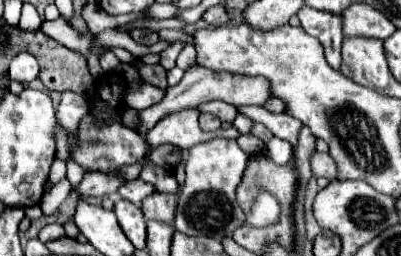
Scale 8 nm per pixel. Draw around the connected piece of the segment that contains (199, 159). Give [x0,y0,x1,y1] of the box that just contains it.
[173,138,249,240]

